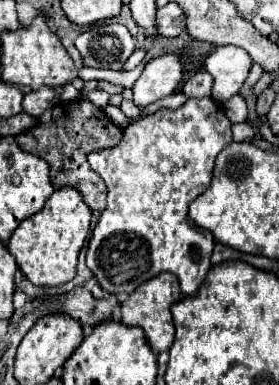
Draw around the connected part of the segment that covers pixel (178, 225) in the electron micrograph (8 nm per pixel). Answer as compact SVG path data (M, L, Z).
M203 97L189 99L179 109L159 109L129 125L117 147L89 153L87 159L91 169L107 185L107 207L101 213L87 247L87 267L99 281L101 289L111 295L133 293L141 283L167 271L179 279L183 295L197 293L211 267L209 257L215 247L215 239L211 233L203 233L191 223L187 209L189 203L211 185L215 159L229 143L233 143L233 135L225 109L211 97Z

